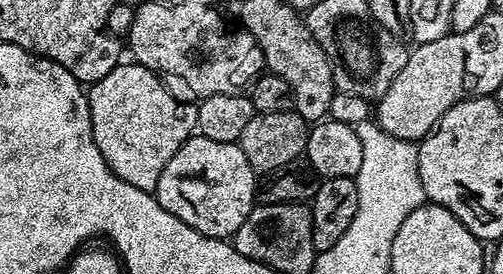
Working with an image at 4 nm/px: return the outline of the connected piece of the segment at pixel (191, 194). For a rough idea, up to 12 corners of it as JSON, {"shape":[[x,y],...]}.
{"shape":[[188,139],[160,172],[158,203],[229,239],[256,205],[237,142]]}

